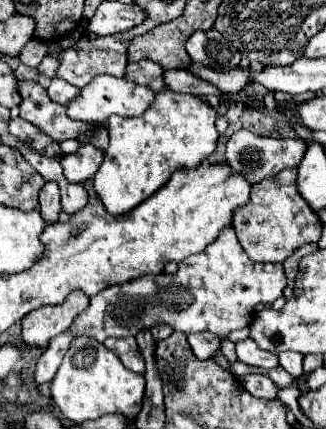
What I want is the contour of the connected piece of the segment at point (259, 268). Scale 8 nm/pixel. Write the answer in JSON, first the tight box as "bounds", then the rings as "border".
{"bounds":[34,227,284,385],"border":[[[226,227],[218,239],[210,243],[202,253],[180,261],[176,275],[146,275],[124,285],[108,287],[102,293],[90,297],[90,307],[74,321],[70,331],[54,337],[48,343],[46,351],[40,355],[34,371],[34,381],[36,385],[42,385],[54,379],[70,341],[78,333],[96,337],[102,343],[106,337],[134,337],[142,327],[168,323],[186,335],[212,331],[220,337],[226,337],[230,331],[252,323],[254,307],[258,303],[272,305],[282,295],[284,287],[284,267],[276,263],[252,261],[240,247],[234,229]]]}

